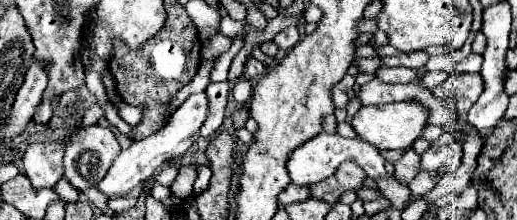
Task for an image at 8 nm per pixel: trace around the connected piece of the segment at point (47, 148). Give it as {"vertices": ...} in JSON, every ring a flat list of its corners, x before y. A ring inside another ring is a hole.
{"vertices":[[65,139,51,143,35,143,29,145,23,155,25,173,35,189,53,189,63,177,63,153]]}

